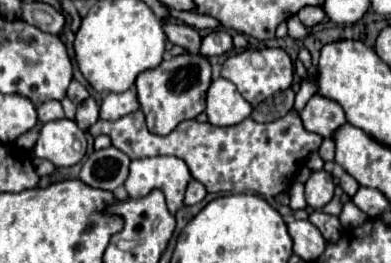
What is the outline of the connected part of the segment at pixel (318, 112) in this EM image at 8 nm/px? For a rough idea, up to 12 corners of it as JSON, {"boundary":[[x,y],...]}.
{"boundary":[[315,94],[299,112],[305,130],[331,138],[343,108]]}

